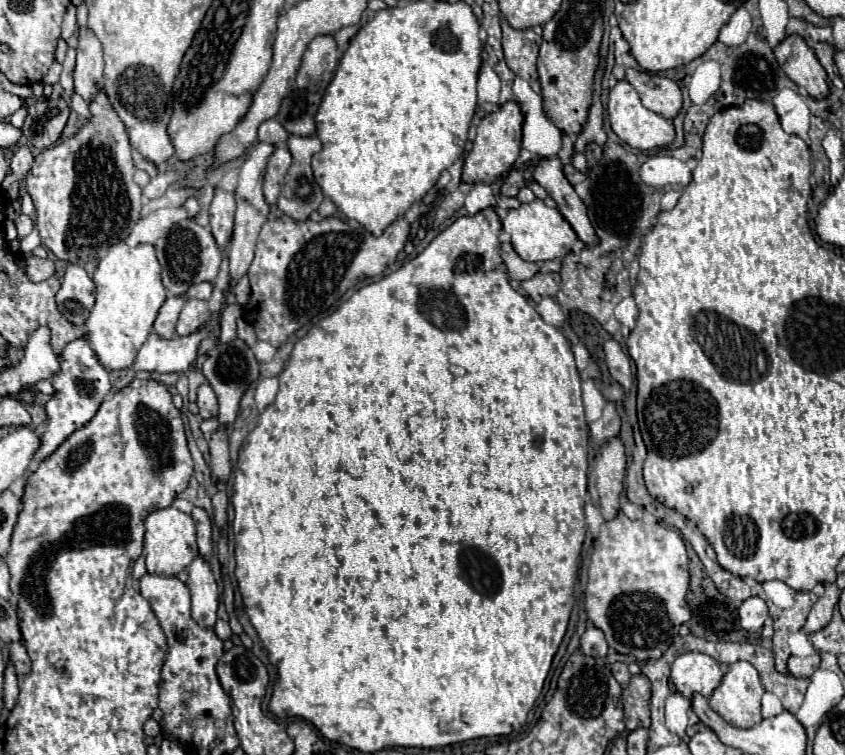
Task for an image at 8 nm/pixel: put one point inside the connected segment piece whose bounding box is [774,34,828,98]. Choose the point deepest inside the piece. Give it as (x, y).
(795, 57)

